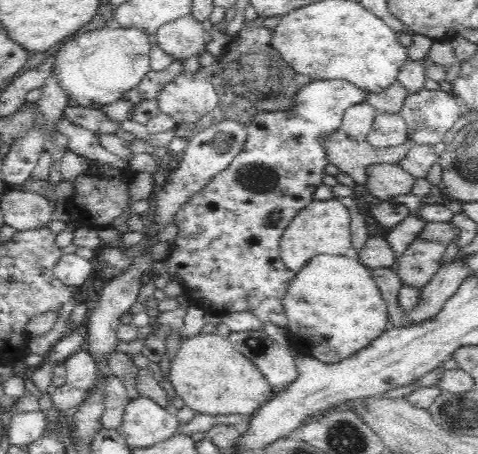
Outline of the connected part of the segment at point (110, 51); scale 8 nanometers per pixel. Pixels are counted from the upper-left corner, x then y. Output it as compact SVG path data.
M100 28L92 30L81 36L71 37L60 44L60 49L54 51L56 55L52 59L53 71L56 73L57 81L62 85L62 89L72 100L75 100L84 108L98 108L105 104L112 104L124 92L139 86L140 81L150 72L150 43L153 39L144 30L138 28Z

